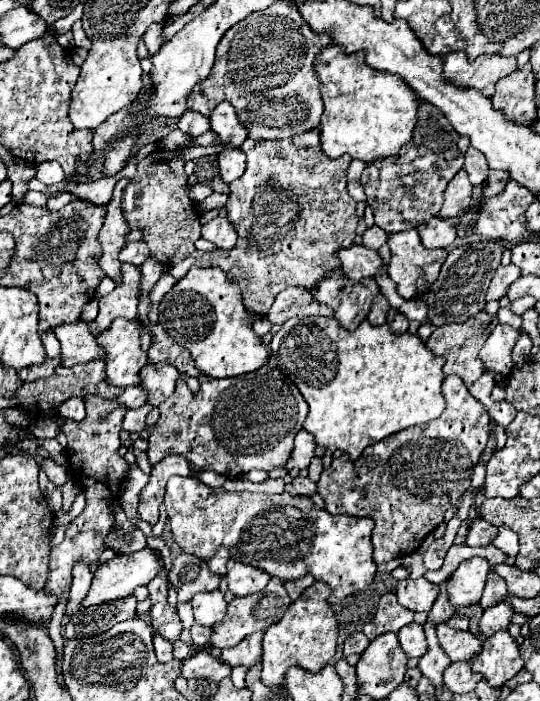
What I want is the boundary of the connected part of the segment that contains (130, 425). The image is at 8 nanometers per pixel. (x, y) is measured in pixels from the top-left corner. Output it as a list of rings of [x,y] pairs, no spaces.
[[[146,403],[138,409],[128,409],[126,415],[124,415],[124,423],[122,423],[122,429],[128,431],[128,433],[142,433],[148,429],[146,425],[146,417],[150,413],[152,407],[148,407]]]

